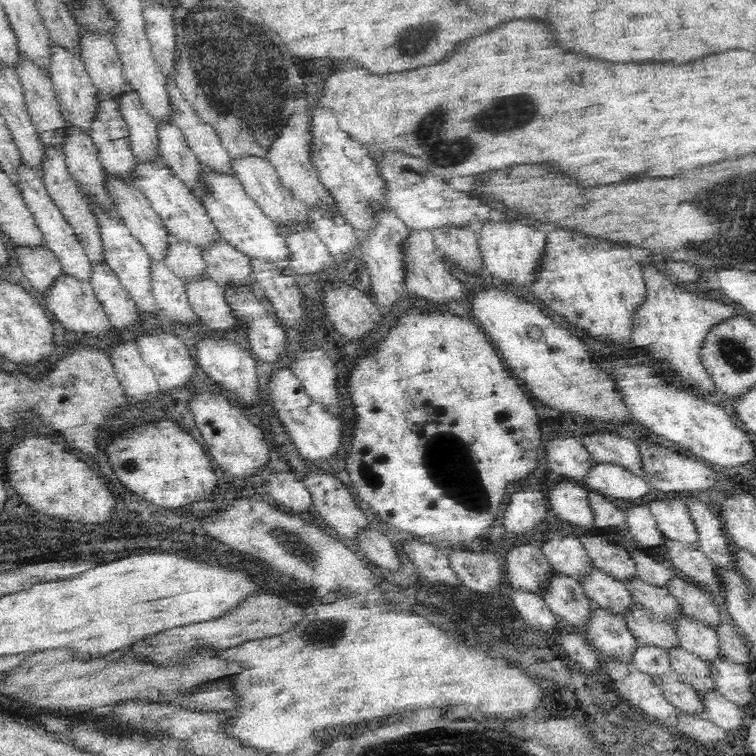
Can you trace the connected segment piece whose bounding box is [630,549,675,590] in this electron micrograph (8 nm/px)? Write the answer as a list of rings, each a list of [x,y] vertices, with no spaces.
[[[632,549],[630,555],[636,563],[640,580],[669,590],[669,582],[675,577],[675,570],[668,563],[659,563],[640,549]]]

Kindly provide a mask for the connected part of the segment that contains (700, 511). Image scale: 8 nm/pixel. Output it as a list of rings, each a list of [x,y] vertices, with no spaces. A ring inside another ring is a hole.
[[[686,499],[690,506],[695,527],[699,532],[699,549],[724,571],[736,571],[736,546],[732,542],[721,517],[714,516],[712,510],[698,499]]]

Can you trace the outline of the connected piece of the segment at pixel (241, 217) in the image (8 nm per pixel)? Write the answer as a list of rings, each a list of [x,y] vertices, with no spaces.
[[[206,167],[205,182],[211,188],[211,195],[205,204],[212,223],[218,227],[222,239],[238,252],[248,256],[252,262],[268,265],[281,273],[282,270],[290,268],[292,264],[292,251],[288,247],[288,239],[282,235],[277,225],[265,216],[258,203],[250,198],[242,183],[234,176],[216,175],[210,173]]]

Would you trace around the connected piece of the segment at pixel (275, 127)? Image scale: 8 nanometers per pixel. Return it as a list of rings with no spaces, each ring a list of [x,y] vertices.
[[[180,7],[174,12],[174,23],[177,34],[177,75],[174,81],[182,97],[192,105],[192,109],[196,111],[203,124],[214,127],[216,134],[233,160],[242,160],[246,157],[268,160],[270,147],[280,138],[283,128],[290,124],[291,116],[294,116],[294,113],[308,114],[306,108],[307,104],[310,104],[310,92],[306,92],[306,84],[302,82],[302,72],[298,72],[298,64],[292,62],[290,54],[286,52],[286,46],[280,42],[280,36],[274,34],[270,28],[262,28],[262,24],[258,24],[258,20],[254,20],[254,16],[250,16],[250,12],[224,12],[218,9],[202,10],[200,8],[188,10]]]

